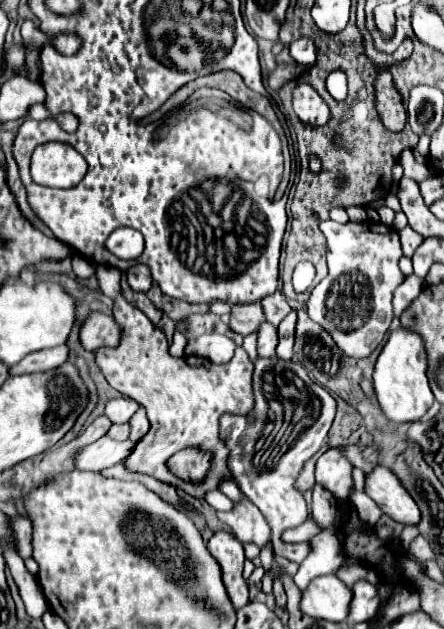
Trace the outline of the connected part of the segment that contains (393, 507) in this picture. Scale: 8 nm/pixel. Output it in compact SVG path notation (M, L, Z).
M376 466L372 474L366 476L366 494L382 508L386 516L390 516L398 524L418 524L420 508L414 498L402 486L398 476L386 468Z

